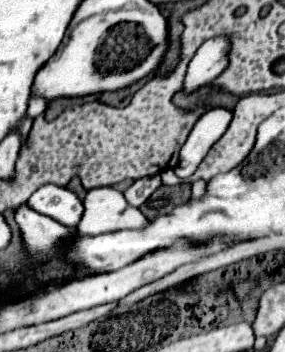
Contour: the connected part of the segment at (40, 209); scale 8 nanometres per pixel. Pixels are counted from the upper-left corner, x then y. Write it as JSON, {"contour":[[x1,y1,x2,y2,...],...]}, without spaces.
{"contour":[[56,185,40,187,30,197,28,205,38,213,52,217,54,221,66,227,78,227,84,215,82,201,72,191,64,187,56,187]]}

